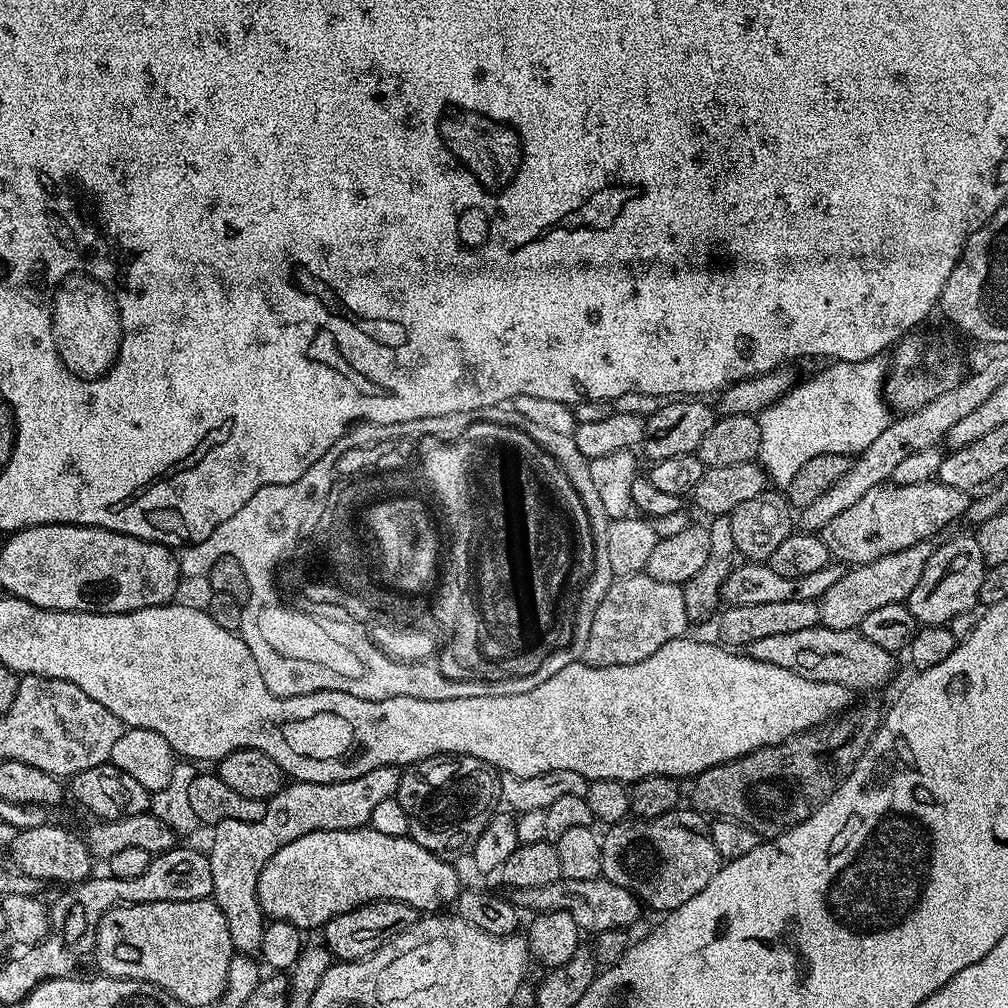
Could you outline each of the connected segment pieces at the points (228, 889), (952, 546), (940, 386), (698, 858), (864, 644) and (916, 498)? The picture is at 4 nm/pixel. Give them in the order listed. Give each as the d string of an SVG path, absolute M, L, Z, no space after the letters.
M389 766L387 768L375 768L366 774L362 774L353 780L340 780L336 784L306 784L303 782L289 783L277 796L273 796L271 800L266 803L266 814L262 814L262 818L258 818L258 822L238 822L237 820L227 820L221 824L215 825L211 829L212 832L212 849L207 849L206 855L210 862L210 874L214 874L214 886L212 887L211 899L215 900L216 905L222 910L222 914L226 914L226 922L230 926L230 942L236 952L247 952L249 954L259 953L262 946L262 936L264 927L266 925L266 917L262 906L258 902L258 878L262 874L262 870L266 866L266 862L270 862L270 858L274 858L274 854L278 854L278 850L282 850L282 846L290 846L290 842L294 842L294 838L302 838L302 834L310 834L318 830L350 830L351 828L362 828L368 824L370 814L374 814L380 803L393 799L400 785L401 769L396 766Z
M975 535L956 536L945 544L937 543L930 562L926 562L926 570L922 570L922 578L918 578L918 586L910 590L906 601L917 625L944 626L958 614L973 611L980 598L985 571L982 550L978 550Z
M913 330L908 335L901 336L890 352L888 378L884 382L884 399L900 414L917 412L922 406L926 406L926 402L934 402L934 398L938 398L938 394L946 394L946 390L954 390L954 386L958 386L958 382L966 375L964 356L960 353L954 337L947 336L944 332L920 331L924 330Z
M688 806L649 820L629 818L605 832L600 842L603 879L630 890L641 905L649 904L659 914L690 902L718 874L722 863L709 821Z
M817 626L794 630L794 634L769 634L766 638L758 638L758 642L750 642L746 652L755 660L782 666L782 670L790 670L802 678L834 682L849 690L884 688L896 672L897 657L882 650L882 646L874 646L874 642L858 630L830 630Z
M927 480L918 486L898 486L891 482L879 484L874 490L866 490L854 506L842 510L836 518L830 518L818 535L828 547L828 555L833 561L845 566L855 566L874 562L874 558L882 558L882 554L894 554L894 550L906 550L923 540L939 537L943 528L948 528L956 519L963 517L968 511L969 493L954 490L954 486L946 486L936 480Z

